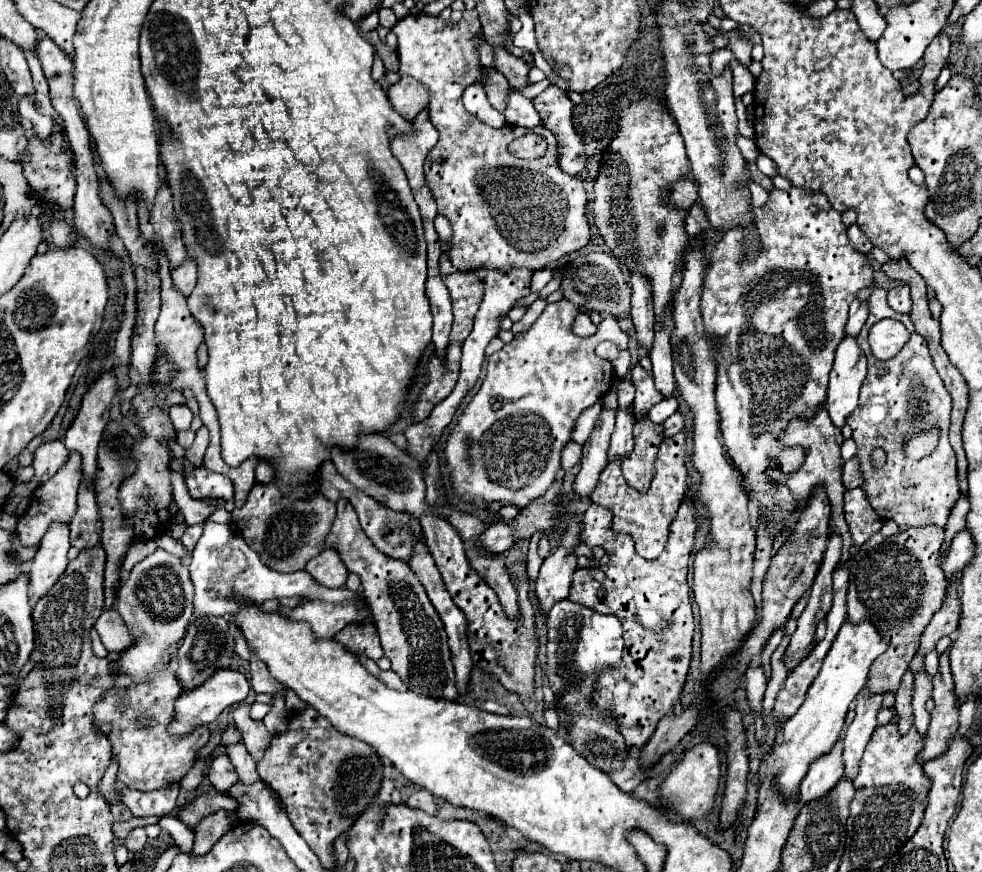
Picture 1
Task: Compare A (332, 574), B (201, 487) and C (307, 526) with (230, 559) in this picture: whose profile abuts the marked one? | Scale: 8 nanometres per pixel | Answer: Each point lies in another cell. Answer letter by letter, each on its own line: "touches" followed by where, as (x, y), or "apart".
A: touches (318, 582)
B: apart
C: touches (259, 554)

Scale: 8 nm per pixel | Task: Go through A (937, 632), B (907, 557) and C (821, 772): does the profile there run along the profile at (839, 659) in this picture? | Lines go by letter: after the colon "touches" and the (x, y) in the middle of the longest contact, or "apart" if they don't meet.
A: apart
B: touches (882, 653)
C: touches (817, 758)

